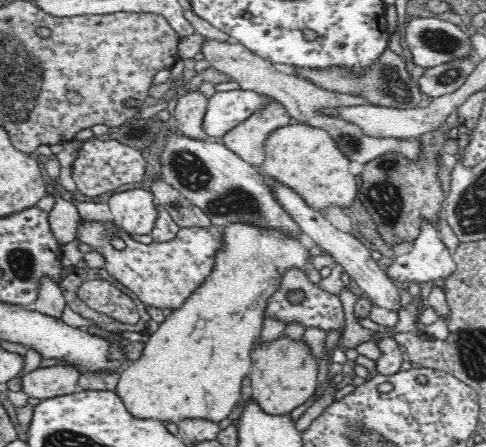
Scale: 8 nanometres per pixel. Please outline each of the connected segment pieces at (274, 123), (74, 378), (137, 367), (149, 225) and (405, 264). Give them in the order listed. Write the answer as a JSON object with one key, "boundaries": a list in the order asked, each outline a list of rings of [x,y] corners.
{"boundaries":[[[[266,96],[266,104],[250,114],[228,134],[222,136],[220,143],[253,166],[264,162],[265,143],[269,135],[282,126],[294,122],[286,107]]],[[[70,365],[38,367],[22,376],[22,390],[41,400],[72,394],[78,389],[80,375],[81,371]]],[[[236,220],[220,226],[220,233],[222,244],[206,281],[159,324],[144,344],[138,360],[128,361],[121,370],[115,391],[136,418],[155,418],[174,424],[184,418],[224,420],[241,401],[242,380],[252,368],[250,348],[260,337],[269,298],[280,288],[287,270],[305,272],[312,267],[314,256],[299,238],[285,230]]],[[[134,188],[117,193],[111,193],[107,204],[113,214],[113,222],[130,235],[151,234],[158,218],[157,205],[150,190]]],[[[422,218],[420,220],[418,238],[413,240],[412,250],[408,254],[394,260],[387,276],[390,279],[396,278],[396,284],[400,285],[402,289],[409,282],[417,282],[420,285],[421,282],[430,282],[430,280],[434,282],[434,285],[444,286],[444,282],[456,270],[456,263],[453,259],[452,251],[442,241],[441,237],[442,235],[440,235],[436,224],[433,224],[427,218]]]]}

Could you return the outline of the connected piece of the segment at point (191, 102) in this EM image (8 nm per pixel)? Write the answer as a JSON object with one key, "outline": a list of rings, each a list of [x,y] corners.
{"outline":[[[199,90],[181,91],[174,109],[180,133],[198,140],[210,140],[202,130],[202,116],[209,99]]]}

